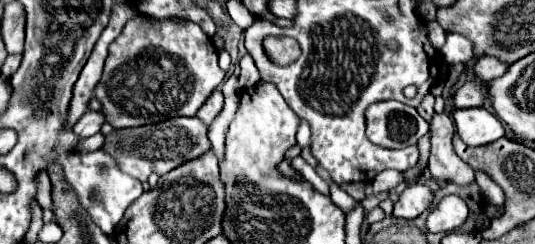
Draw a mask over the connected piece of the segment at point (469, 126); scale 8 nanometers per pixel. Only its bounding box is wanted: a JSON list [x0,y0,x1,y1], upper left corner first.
[452,108,504,146]

